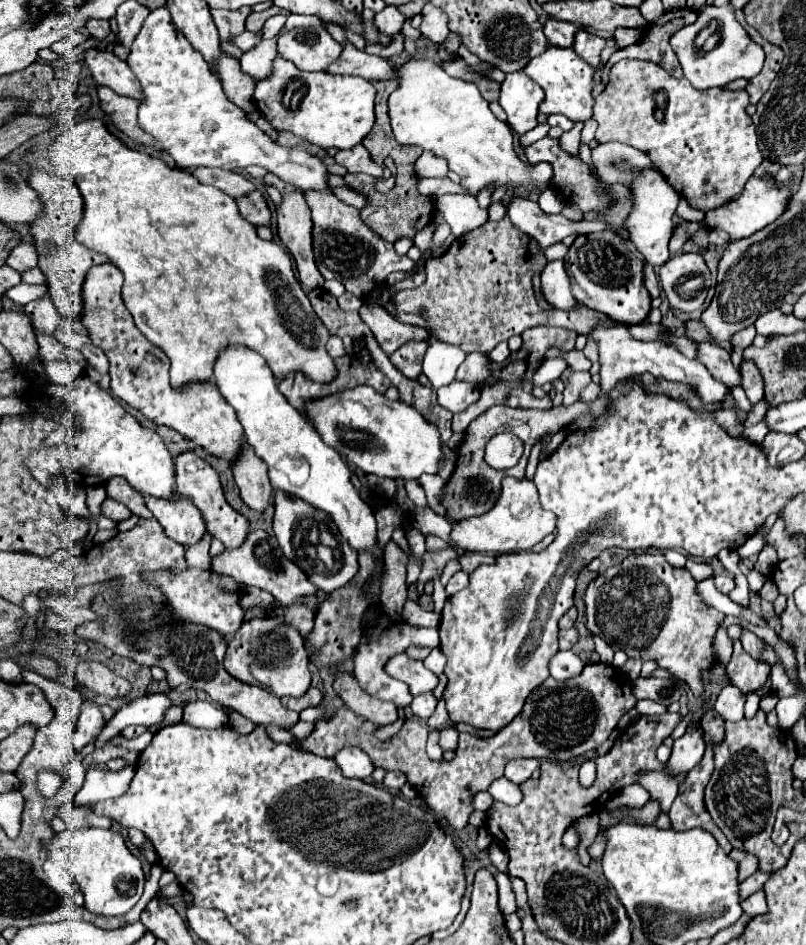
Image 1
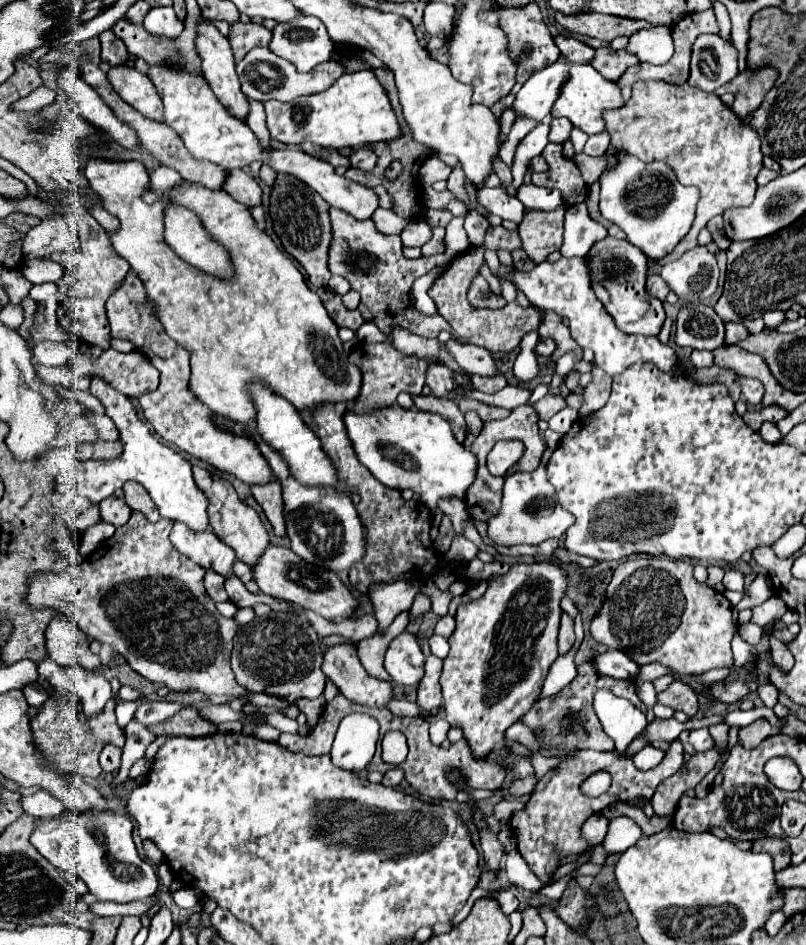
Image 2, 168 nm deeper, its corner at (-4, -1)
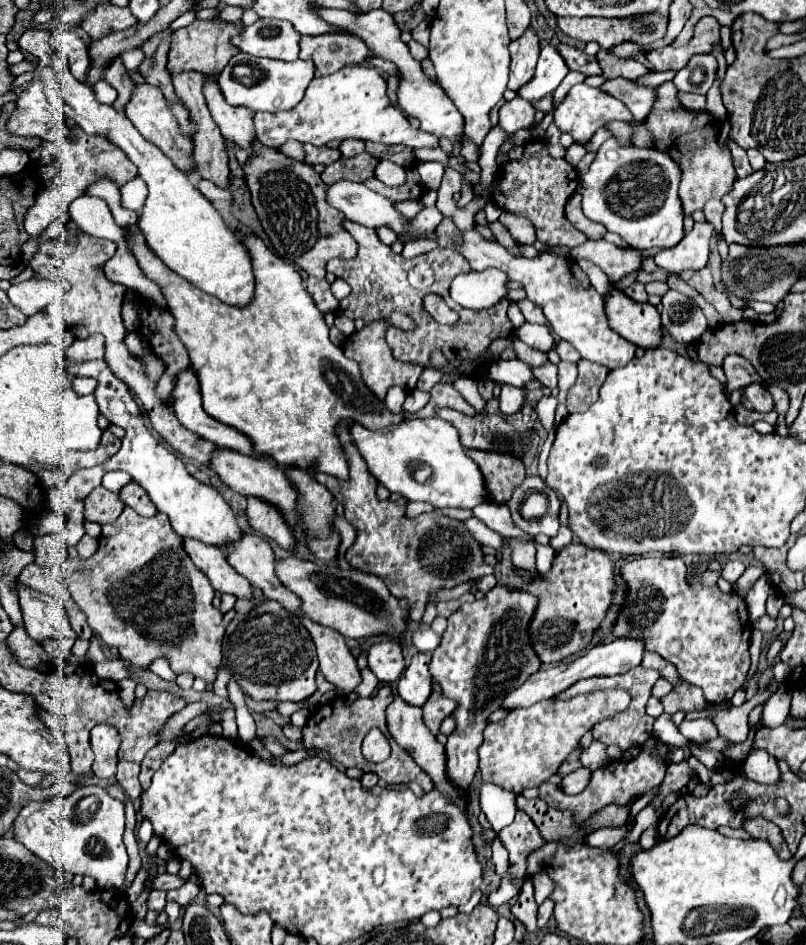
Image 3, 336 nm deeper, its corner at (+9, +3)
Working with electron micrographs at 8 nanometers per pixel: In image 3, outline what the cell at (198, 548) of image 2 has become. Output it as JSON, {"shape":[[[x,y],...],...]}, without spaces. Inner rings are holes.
{"shape":[[[185,540],[185,550],[189,552],[193,564],[207,574],[211,586],[221,594],[231,594],[235,598],[253,598],[251,582],[241,576],[229,562],[227,554],[221,548],[209,548],[209,544],[201,544],[197,540]]]}

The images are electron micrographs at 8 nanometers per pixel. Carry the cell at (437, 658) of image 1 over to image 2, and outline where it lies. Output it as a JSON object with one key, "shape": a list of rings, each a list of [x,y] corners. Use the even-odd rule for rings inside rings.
{"shape":[[[428,656],[426,658],[426,674],[418,688],[418,706],[424,712],[430,712],[432,708],[442,704],[440,674],[442,674],[442,660],[436,656]]]}

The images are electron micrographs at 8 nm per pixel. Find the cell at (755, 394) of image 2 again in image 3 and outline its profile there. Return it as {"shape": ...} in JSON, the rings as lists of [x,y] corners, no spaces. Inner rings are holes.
{"shape":[[[749,384],[745,388],[745,398],[753,404],[757,412],[771,412],[775,408],[775,402],[771,402],[771,394],[759,384]]]}

